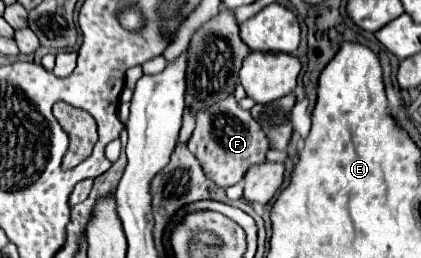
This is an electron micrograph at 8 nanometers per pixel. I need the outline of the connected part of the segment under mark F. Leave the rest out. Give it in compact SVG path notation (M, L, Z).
M229 95L223 103L215 103L211 111L201 111L197 115L197 125L187 147L199 159L207 179L219 187L239 183L251 165L265 163L265 153L269 151L267 137L261 131L259 123L251 117L249 111L239 107L233 95Z

